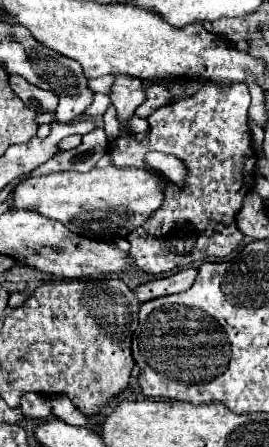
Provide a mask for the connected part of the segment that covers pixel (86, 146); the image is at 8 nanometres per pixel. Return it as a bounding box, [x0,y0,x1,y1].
[26,127,108,177]

